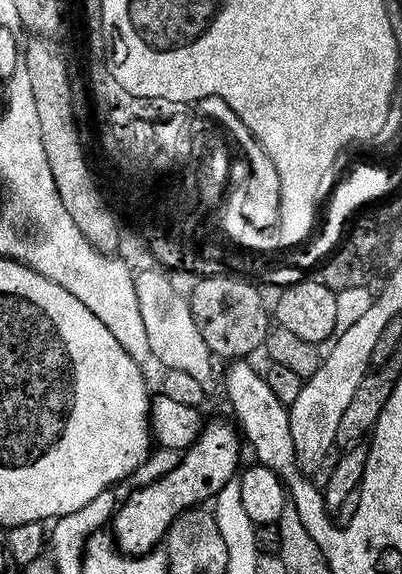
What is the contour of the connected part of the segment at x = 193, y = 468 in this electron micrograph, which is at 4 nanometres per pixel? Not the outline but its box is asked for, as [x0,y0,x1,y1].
[114,420,242,557]

